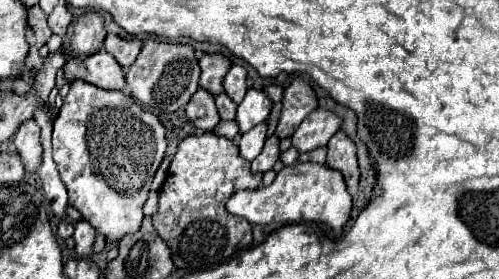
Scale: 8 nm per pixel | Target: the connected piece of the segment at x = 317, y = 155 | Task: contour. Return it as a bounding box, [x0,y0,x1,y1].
[299,148,325,164]

